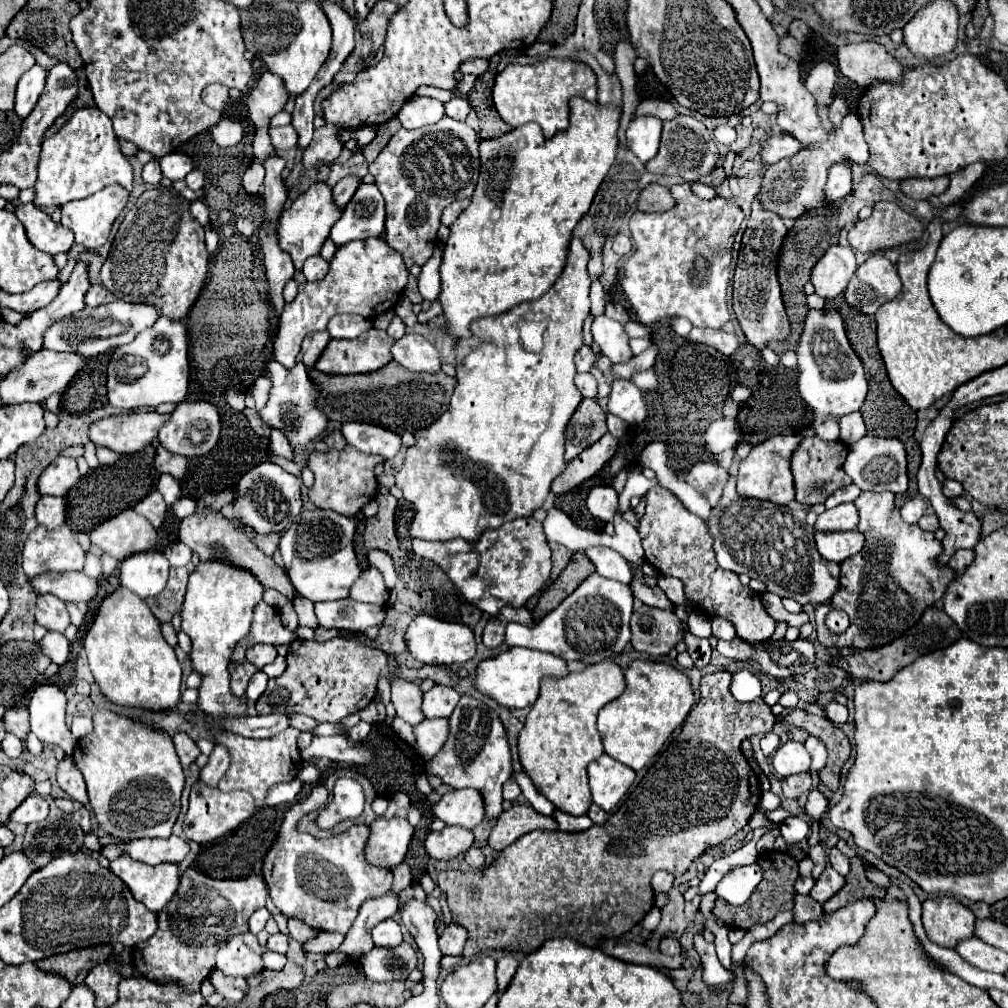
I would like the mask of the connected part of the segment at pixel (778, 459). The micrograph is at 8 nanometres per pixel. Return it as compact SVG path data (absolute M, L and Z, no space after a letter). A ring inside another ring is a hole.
M776 435L752 447L748 457L740 463L738 493L742 497L772 501L776 505L788 505L790 501L794 501L794 479L790 473L790 455L796 447L798 447L796 435Z

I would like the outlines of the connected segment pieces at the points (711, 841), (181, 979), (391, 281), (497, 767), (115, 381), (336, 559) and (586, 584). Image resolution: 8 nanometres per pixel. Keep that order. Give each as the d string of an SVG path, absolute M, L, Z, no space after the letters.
M718 671L718 673L702 677L700 703L690 711L690 715L688 715L688 719L682 727L682 733L646 769L644 777L636 783L636 787L626 795L626 799L608 817L608 821L604 825L592 825L588 831L582 831L582 833L530 831L524 837L520 837L516 843L512 843L508 849L504 849L500 853L500 857L488 869L472 869L472 871L450 871L450 869L446 869L446 871L438 873L438 887L448 895L448 905L450 905L450 911L452 911L452 919L468 929L468 941L466 941L464 957L472 957L472 955L478 955L478 953L484 953L484 951L506 951L506 953L530 955L542 943L546 943L550 939L572 939L572 941L578 941L586 947L596 947L596 941L600 941L602 937L618 937L618 935L630 931L636 923L640 923L642 917L652 909L654 893L652 893L652 887L650 887L650 879L656 871L664 869L664 871L672 873L674 877L680 877L692 865L692 861L696 857L700 857L706 849L710 849L714 845L720 845L722 841L726 841L728 837L732 837L734 833L738 833L740 829L744 829L748 825L748 819L752 817L752 813L756 811L756 807L760 803L762 789L760 789L760 781L758 781L756 773L746 763L746 757L740 751L740 743L746 737L754 735L754 733L764 733L766 727L774 727L776 717L774 717L772 709L764 703L764 699L756 699L756 701L750 701L750 703L736 701L730 693L730 681L732 681L732 673L728 673L728 671Z
M186 869L180 877L180 887L168 905L158 913L158 931L148 939L132 947L134 969L152 981L176 981L184 991L200 991L202 981L214 969L214 955L222 943L230 937L248 931L248 919L256 909L266 907L268 887L262 875L248 875L244 879L212 879L196 869Z
M384 239L354 241L338 247L334 259L330 261L330 271L322 281L298 285L298 295L292 303L286 303L280 315L278 333L274 339L274 359L284 367L296 363L296 353L300 353L302 339L312 331L324 331L330 317L338 313L356 313L366 319L392 309L402 295L408 281L408 269L394 249L386 245Z
M462 695L454 713L450 715L450 737L438 751L438 755L434 755L426 763L426 769L430 775L440 777L442 783L450 785L452 789L476 789L484 799L484 817L488 821L496 821L496 817L504 811L502 785L512 775L506 729L500 717L482 701L470 695Z
M160 317L150 329L136 335L128 345L118 347L108 363L108 399L110 405L132 411L136 407L158 407L162 403L180 403L188 393L188 335L184 321Z
M330 509L302 511L300 517L290 523L284 537L280 539L280 553L284 569L298 595L314 603L348 597L352 583L362 573L352 547L354 531L356 525L352 517L340 515Z
M592 573L580 583L580 587L572 595L568 595L534 627L508 623L506 647L530 647L538 651L548 651L566 661L578 659L586 665L600 663L604 659L614 659L630 643L632 601L634 597L628 585L620 585L618 581L608 581L598 573Z

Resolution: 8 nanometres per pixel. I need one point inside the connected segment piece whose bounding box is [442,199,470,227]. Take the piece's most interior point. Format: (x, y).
(451, 213)

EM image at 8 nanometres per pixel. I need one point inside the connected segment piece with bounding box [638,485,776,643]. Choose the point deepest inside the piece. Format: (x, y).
(677, 542)

